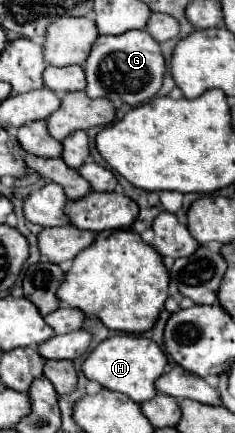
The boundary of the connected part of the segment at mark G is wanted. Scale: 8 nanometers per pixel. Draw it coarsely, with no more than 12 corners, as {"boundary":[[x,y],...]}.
{"boundary":[[146,31],[102,35],[84,65],[88,97],[140,105],[162,87]]}

